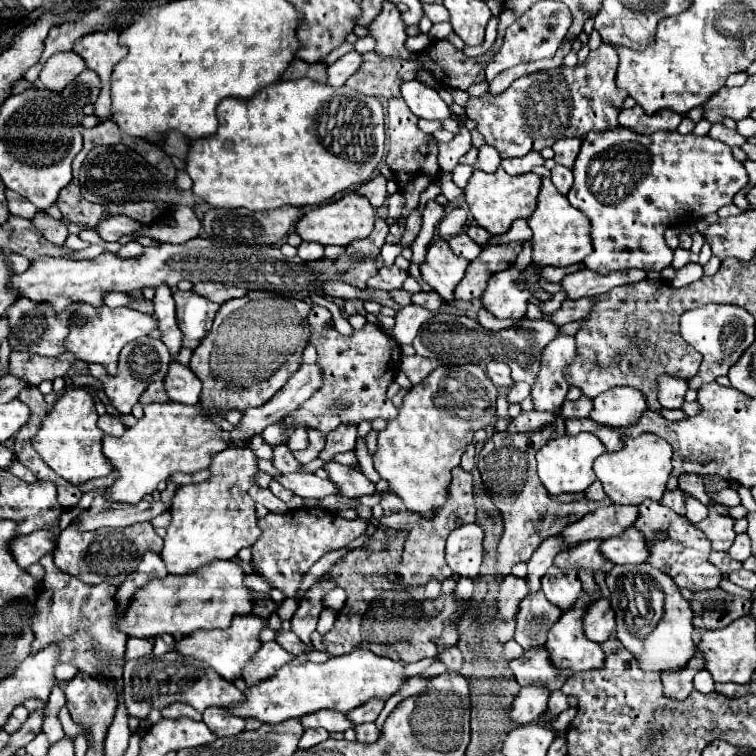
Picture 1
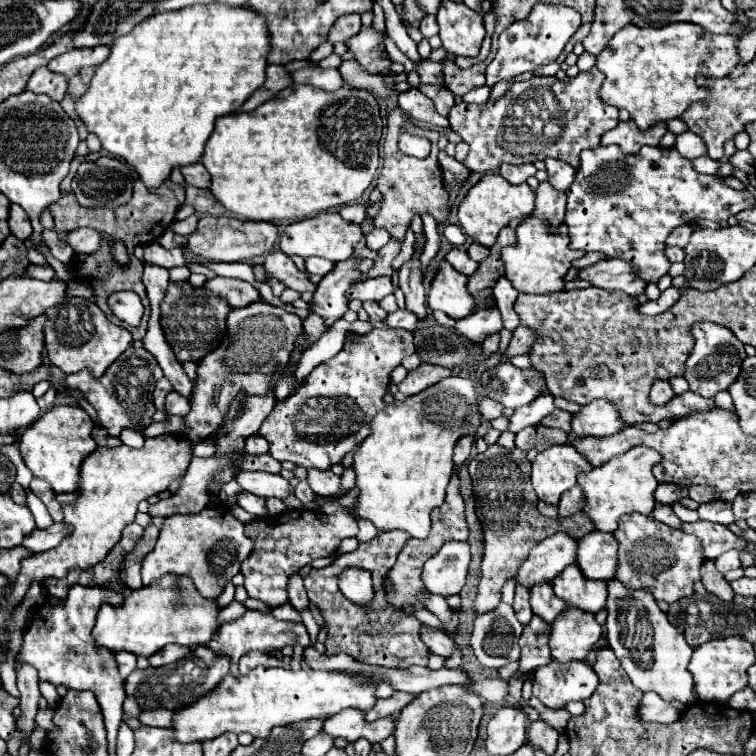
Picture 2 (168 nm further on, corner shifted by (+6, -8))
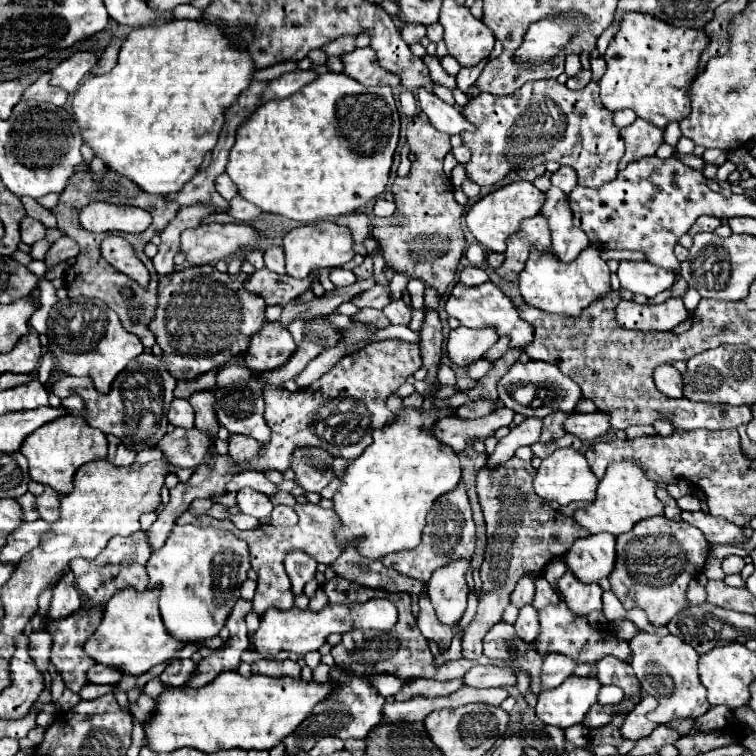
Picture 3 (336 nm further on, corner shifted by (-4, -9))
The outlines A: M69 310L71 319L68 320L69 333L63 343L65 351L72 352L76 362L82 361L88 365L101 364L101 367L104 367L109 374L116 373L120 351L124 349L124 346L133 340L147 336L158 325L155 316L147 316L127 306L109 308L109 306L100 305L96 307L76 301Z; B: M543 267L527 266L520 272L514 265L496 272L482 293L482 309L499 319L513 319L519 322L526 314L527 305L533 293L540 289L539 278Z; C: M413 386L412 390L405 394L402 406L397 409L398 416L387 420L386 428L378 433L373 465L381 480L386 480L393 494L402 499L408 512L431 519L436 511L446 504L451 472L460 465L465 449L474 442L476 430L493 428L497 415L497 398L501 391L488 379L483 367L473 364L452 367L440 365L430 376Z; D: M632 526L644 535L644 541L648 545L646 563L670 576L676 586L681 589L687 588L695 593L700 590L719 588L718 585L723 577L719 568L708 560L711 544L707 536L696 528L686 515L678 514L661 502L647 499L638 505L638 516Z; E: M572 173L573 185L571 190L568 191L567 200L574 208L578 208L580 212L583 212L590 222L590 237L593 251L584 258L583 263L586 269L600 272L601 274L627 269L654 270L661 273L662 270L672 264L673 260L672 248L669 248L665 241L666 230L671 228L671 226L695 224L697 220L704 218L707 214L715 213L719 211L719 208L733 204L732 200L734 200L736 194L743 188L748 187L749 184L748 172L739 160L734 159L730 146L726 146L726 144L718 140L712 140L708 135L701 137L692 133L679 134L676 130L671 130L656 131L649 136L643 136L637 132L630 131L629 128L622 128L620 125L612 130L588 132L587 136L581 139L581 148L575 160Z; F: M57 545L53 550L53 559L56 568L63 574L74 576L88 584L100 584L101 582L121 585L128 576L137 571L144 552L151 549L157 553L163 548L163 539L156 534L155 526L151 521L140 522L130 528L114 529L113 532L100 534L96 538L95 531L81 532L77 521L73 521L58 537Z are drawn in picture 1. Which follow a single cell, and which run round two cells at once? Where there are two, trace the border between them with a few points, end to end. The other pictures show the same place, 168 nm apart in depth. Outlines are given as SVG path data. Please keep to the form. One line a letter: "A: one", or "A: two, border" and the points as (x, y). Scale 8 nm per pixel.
A: one
B: one
C: one
D: one
E: one
F: one

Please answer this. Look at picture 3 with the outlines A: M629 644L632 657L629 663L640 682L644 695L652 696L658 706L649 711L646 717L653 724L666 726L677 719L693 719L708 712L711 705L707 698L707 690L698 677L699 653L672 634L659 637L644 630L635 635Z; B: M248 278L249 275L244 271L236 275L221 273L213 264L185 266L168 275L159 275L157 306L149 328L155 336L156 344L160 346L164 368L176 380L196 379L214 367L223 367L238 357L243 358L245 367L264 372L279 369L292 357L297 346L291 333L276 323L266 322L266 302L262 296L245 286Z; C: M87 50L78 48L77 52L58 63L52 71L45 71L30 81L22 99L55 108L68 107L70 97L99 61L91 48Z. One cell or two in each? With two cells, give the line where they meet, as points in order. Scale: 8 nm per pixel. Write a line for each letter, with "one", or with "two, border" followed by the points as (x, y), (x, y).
A: one
B: two, border (267, 322), (251, 338), (242, 356)
C: two, border (49, 72), (49, 82), (53, 86), (62, 88), (70, 96)

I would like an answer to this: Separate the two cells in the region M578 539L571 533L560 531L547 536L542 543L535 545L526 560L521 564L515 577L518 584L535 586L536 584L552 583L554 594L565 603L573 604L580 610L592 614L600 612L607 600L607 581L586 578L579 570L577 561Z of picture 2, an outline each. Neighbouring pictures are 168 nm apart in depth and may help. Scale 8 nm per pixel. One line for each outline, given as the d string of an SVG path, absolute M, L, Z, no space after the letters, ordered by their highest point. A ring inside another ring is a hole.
M555 532L530 550L515 579L518 584L529 587L551 583L564 568L577 561L577 551L578 539L574 535Z
M570 564L551 582L555 596L592 614L600 612L607 600L607 581L586 578L578 564Z

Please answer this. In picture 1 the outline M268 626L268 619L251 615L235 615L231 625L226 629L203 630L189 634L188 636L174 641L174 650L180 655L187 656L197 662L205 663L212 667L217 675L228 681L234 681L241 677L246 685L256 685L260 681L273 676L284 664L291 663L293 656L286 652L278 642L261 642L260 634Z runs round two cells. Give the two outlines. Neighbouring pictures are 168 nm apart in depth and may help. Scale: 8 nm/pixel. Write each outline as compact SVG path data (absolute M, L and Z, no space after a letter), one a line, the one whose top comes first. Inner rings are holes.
M235 615L232 617L231 625L226 629L203 630L189 634L188 636L174 641L174 650L180 655L187 656L197 662L205 663L212 667L217 675L228 681L234 681L240 677L244 665L251 659L251 656L260 649L263 642L260 641L260 634L268 626L268 619L251 615Z
M264 642L251 659L244 665L240 677L246 685L256 685L260 681L273 676L284 664L291 663L293 656L286 652L278 642Z

